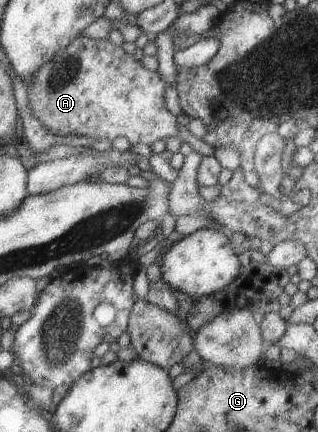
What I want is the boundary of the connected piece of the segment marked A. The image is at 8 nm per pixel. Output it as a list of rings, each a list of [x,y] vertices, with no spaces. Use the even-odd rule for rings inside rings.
[[[77,36],[73,41],[69,42],[63,49],[55,52],[55,55],[45,62],[30,78],[29,82],[25,82],[27,98],[29,101],[29,108],[32,114],[37,117],[41,125],[43,125],[47,131],[50,131],[52,135],[65,136],[69,135],[86,135],[92,137],[95,140],[109,139],[112,142],[117,137],[125,137],[130,145],[135,143],[147,144],[149,146],[153,141],[157,139],[165,139],[168,137],[177,137],[180,141],[183,140],[178,136],[179,128],[176,123],[176,116],[171,114],[163,103],[163,89],[165,82],[161,79],[158,72],[147,70],[141,65],[141,62],[136,61],[131,54],[125,53],[121,46],[115,45],[107,39],[94,39],[87,36]]]

